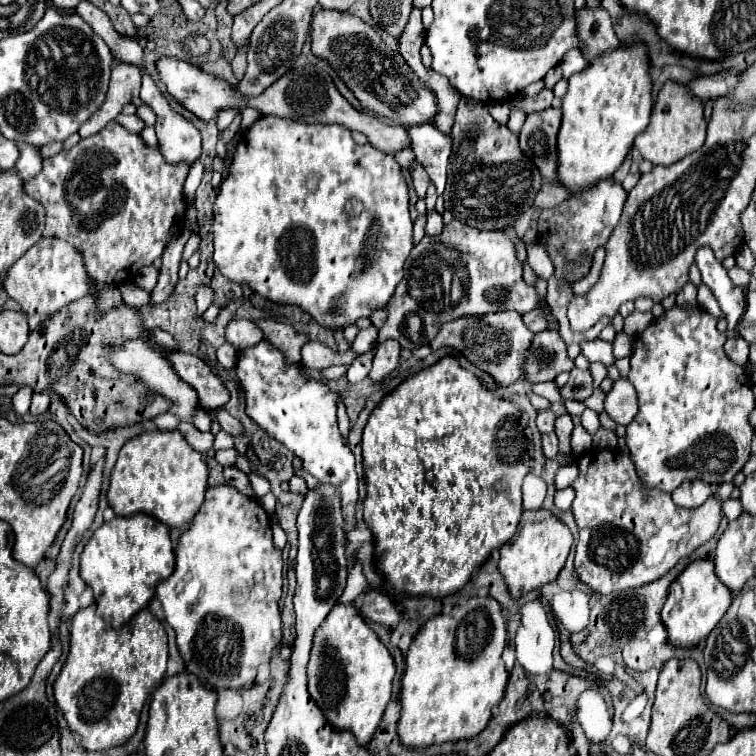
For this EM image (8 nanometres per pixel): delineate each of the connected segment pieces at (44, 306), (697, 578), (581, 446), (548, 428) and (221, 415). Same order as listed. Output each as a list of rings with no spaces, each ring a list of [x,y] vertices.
[[[41,239],[33,245],[9,271],[1,285],[11,299],[15,299],[27,315],[51,317],[73,301],[87,297],[95,285],[93,277],[83,263],[83,255],[61,239]]]
[[[697,559],[689,563],[683,573],[671,583],[667,601],[661,611],[661,621],[667,627],[669,643],[675,647],[695,647],[699,645],[721,621],[721,617],[731,607],[733,593],[715,575],[713,559]]]
[[[581,424],[574,426],[571,435],[571,447],[573,453],[580,455],[588,451],[592,446],[592,435],[590,435]]]
[[[541,411],[541,413],[537,415],[537,429],[539,429],[543,435],[555,433],[555,415],[553,415],[553,411]]]
[[[215,411],[215,419],[217,419],[217,423],[221,425],[221,429],[225,431],[225,433],[229,433],[229,435],[241,435],[243,433],[243,427],[241,427],[241,423],[237,421],[237,419],[233,419],[227,411]]]

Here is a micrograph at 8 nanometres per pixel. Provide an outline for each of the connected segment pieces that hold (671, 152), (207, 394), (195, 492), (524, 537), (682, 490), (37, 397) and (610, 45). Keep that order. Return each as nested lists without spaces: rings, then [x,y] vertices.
[[[665,81],[657,93],[657,103],[651,113],[651,123],[641,135],[637,135],[633,147],[639,151],[643,159],[651,161],[653,165],[669,165],[701,149],[705,143],[705,129],[707,121],[703,117],[701,99],[695,97],[685,85],[675,81]]]
[[[167,351],[167,359],[175,367],[177,375],[197,391],[203,409],[215,409],[227,405],[231,397],[229,391],[203,359],[195,355],[185,355],[181,351]]]
[[[145,431],[135,439],[129,439],[119,451],[107,501],[119,517],[147,513],[167,527],[183,527],[203,503],[207,477],[209,469],[203,455],[193,451],[177,431]]]
[[[547,509],[523,511],[517,533],[499,549],[501,551],[499,573],[503,575],[507,583],[509,595],[519,599],[531,589],[539,589],[541,585],[555,581],[561,567],[565,565],[571,543],[573,543],[573,537],[571,537],[569,527],[551,511]]]
[[[681,483],[681,487],[673,491],[673,501],[683,509],[693,509],[693,507],[701,507],[711,493],[713,491],[707,483]]]
[[[35,391],[33,393],[33,401],[31,401],[31,415],[41,415],[49,409],[49,403],[51,403],[51,395],[49,391]]]
[[[583,7],[575,11],[575,25],[577,25],[577,39],[579,51],[587,61],[595,59],[599,53],[619,47],[619,41],[613,33],[609,13],[603,7]]]

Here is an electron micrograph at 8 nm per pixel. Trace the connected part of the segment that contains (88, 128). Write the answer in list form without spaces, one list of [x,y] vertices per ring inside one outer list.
[[[117,63],[111,71],[109,91],[105,97],[105,103],[91,115],[81,127],[79,135],[89,137],[93,133],[99,133],[107,123],[115,121],[121,109],[133,101],[133,97],[139,97],[141,77],[137,75],[137,67],[129,67],[125,63]]]

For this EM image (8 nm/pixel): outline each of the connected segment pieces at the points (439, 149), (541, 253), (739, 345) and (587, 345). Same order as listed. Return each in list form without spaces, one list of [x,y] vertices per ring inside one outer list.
[[[433,125],[409,127],[407,133],[413,139],[413,153],[417,155],[417,161],[423,165],[431,183],[441,193],[447,181],[451,139]]]
[[[533,241],[533,243],[527,245],[527,261],[529,261],[531,269],[533,269],[537,275],[545,277],[545,279],[549,279],[549,277],[553,275],[553,271],[555,271],[553,261],[549,259],[547,247],[545,247],[541,241]]]
[[[729,337],[725,343],[725,353],[737,365],[745,365],[749,361],[749,345],[741,337]]]
[[[599,338],[581,343],[581,353],[583,353],[589,361],[599,361],[599,363],[603,363],[603,365],[606,366],[615,363],[612,349],[613,345],[611,345],[611,343]]]

